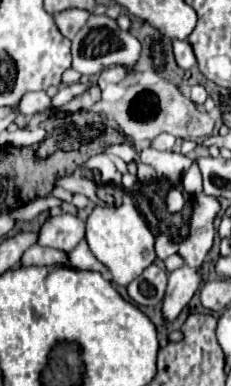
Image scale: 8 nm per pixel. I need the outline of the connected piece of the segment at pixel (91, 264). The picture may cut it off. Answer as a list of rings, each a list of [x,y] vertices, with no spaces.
[[[82,240],[72,252],[68,252],[68,264],[70,264],[72,268],[78,268],[78,270],[98,270],[98,272],[102,272],[104,276],[108,276],[106,266],[100,264],[100,262],[94,258],[94,254],[90,252],[86,240]]]

